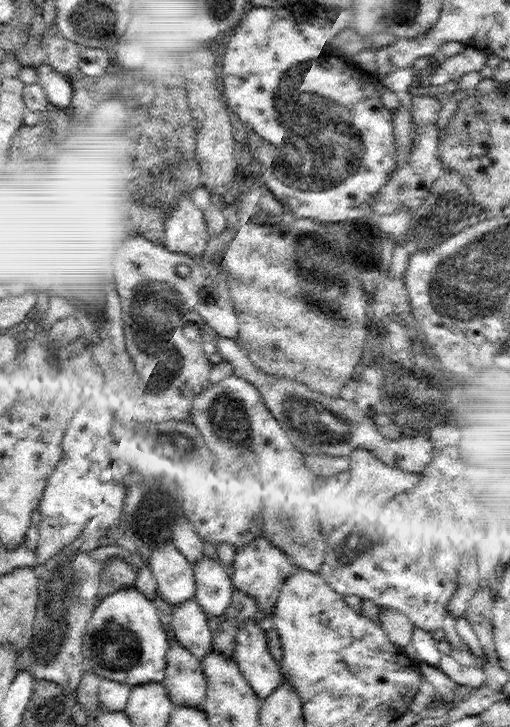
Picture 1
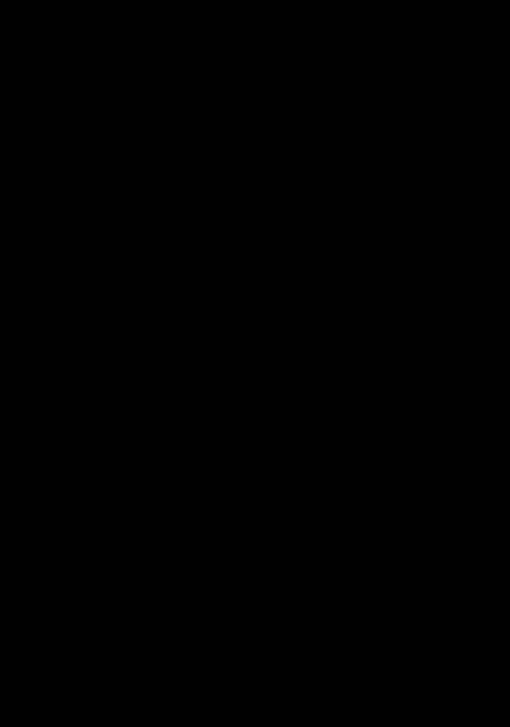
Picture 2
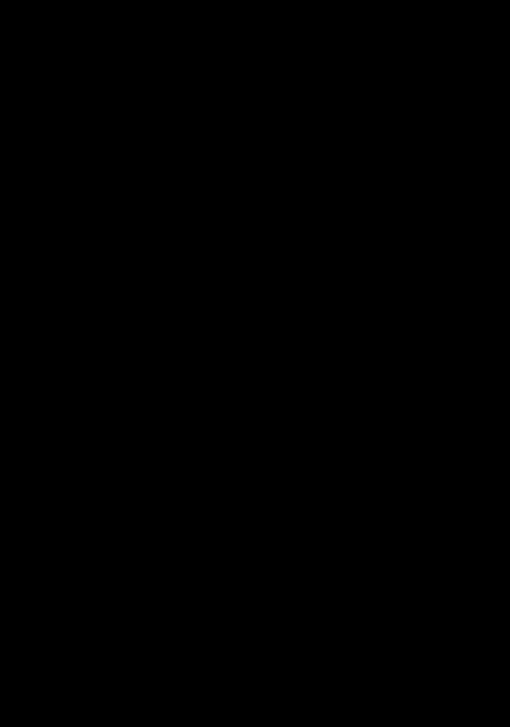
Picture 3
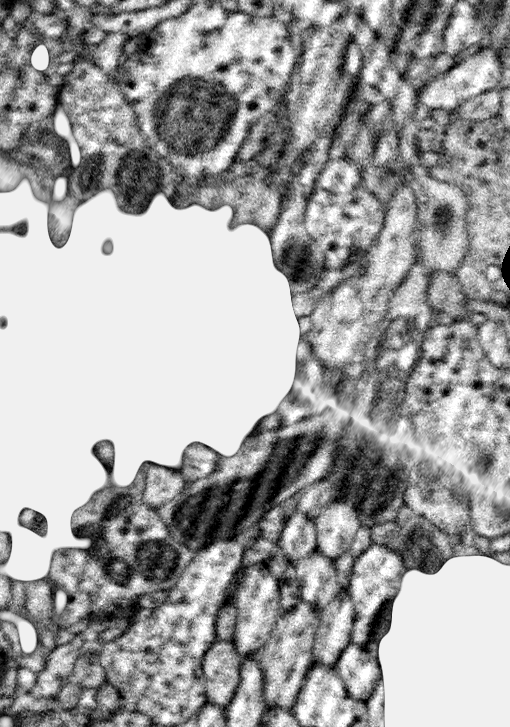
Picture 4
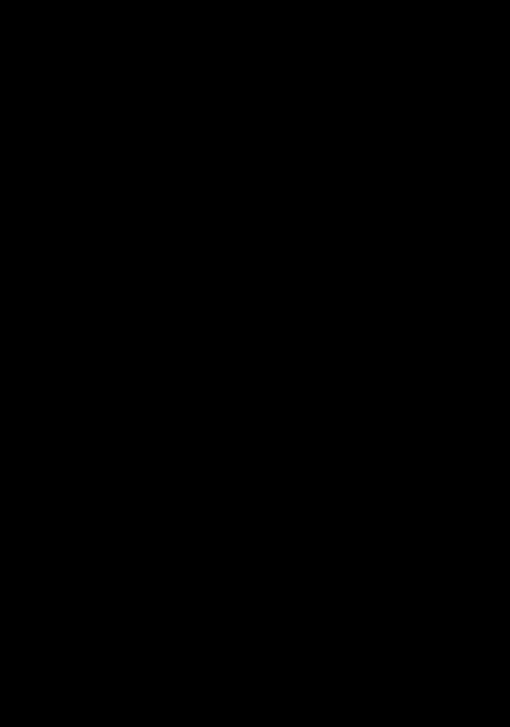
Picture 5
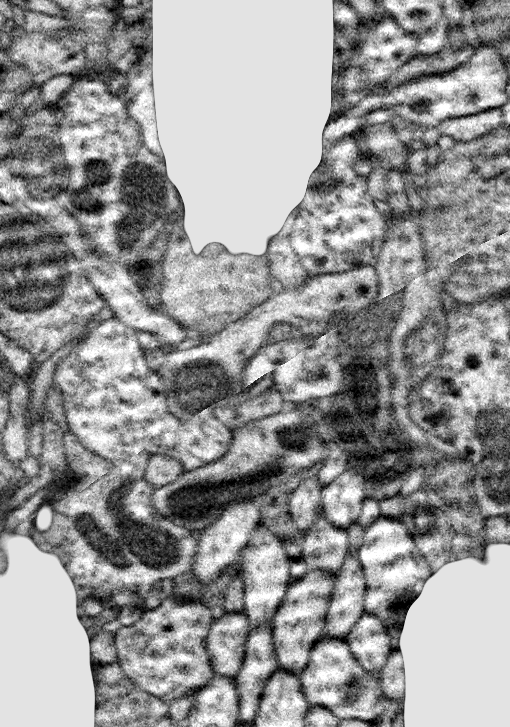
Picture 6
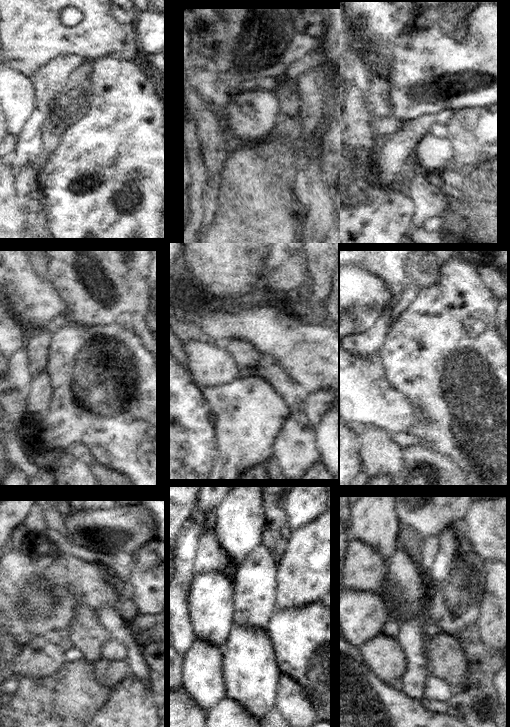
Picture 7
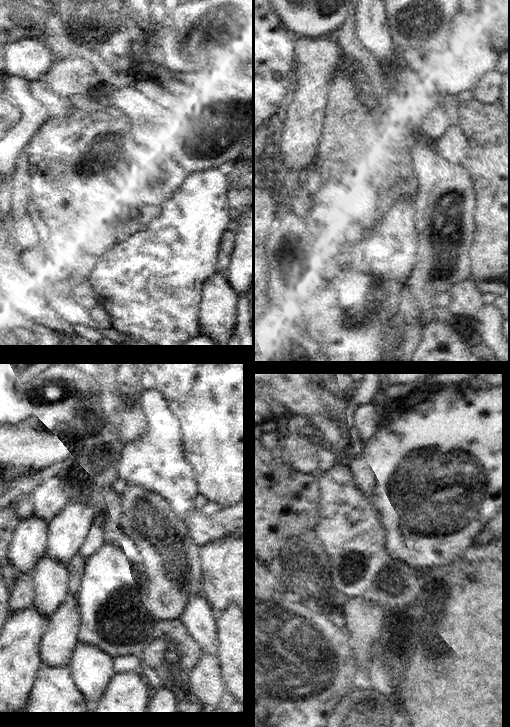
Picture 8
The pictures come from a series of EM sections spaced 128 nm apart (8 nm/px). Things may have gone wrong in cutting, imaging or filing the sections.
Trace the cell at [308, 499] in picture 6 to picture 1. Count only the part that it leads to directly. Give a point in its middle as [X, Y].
[213, 588]

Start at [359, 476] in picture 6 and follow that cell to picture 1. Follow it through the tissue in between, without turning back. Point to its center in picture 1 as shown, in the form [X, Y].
[174, 575]

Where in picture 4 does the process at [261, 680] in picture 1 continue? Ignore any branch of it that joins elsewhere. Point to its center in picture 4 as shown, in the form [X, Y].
[258, 600]

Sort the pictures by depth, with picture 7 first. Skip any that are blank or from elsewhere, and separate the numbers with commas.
7, 6, 4, 8, 1

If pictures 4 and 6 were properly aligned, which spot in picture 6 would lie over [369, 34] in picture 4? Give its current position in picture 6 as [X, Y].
[364, 48]

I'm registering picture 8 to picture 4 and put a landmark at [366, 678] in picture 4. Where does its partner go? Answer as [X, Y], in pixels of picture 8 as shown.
[102, 662]

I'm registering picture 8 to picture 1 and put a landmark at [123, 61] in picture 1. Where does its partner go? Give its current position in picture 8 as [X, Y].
[389, 68]

